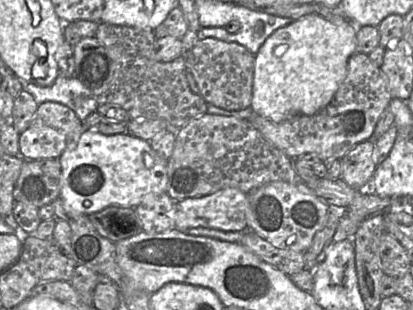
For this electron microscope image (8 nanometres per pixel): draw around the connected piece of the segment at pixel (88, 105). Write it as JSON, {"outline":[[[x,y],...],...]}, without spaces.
{"outline":[[[58,75],[50,86],[39,86],[25,80],[21,80],[21,83],[23,90],[30,93],[38,104],[62,103],[73,110],[81,121],[84,121],[89,114],[96,112],[99,105],[91,90],[77,77]]]}

